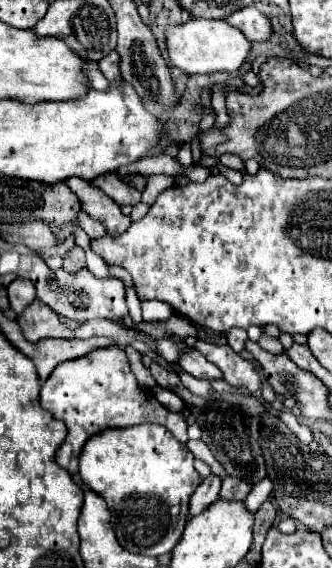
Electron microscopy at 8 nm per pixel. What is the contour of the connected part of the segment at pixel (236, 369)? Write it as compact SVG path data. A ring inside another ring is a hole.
M196 340L194 350L198 350L200 354L204 354L204 358L212 364L216 364L222 372L224 372L224 380L232 386L244 386L250 392L260 390L260 376L254 370L254 366L244 360L240 354L236 354L228 344L226 346L218 346L214 342L206 342L206 340Z

